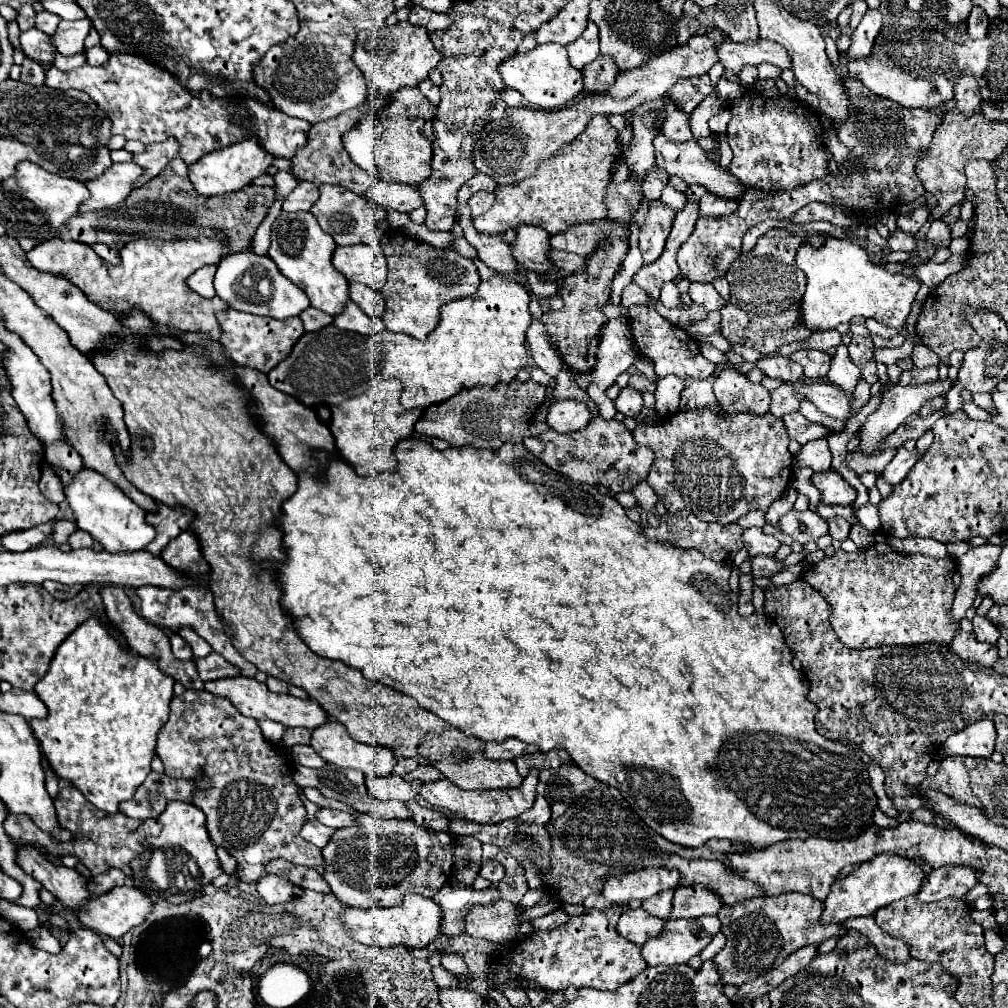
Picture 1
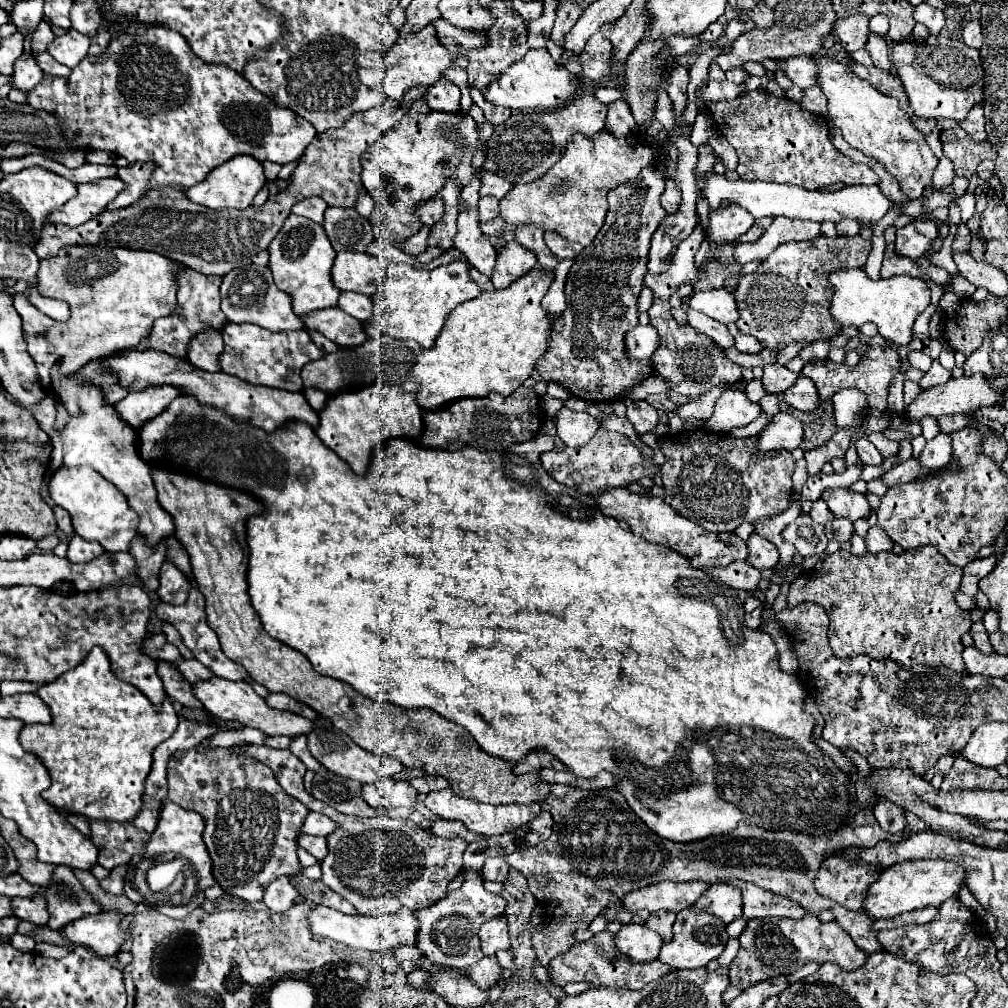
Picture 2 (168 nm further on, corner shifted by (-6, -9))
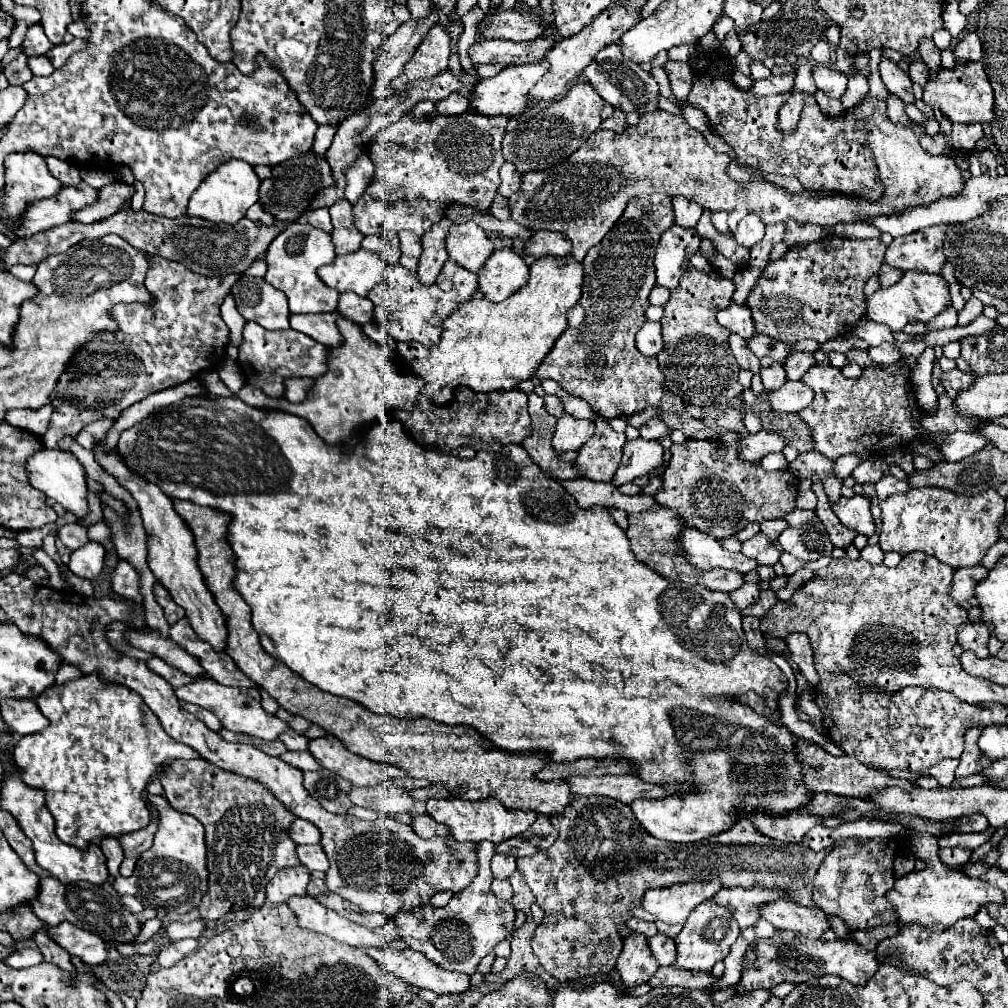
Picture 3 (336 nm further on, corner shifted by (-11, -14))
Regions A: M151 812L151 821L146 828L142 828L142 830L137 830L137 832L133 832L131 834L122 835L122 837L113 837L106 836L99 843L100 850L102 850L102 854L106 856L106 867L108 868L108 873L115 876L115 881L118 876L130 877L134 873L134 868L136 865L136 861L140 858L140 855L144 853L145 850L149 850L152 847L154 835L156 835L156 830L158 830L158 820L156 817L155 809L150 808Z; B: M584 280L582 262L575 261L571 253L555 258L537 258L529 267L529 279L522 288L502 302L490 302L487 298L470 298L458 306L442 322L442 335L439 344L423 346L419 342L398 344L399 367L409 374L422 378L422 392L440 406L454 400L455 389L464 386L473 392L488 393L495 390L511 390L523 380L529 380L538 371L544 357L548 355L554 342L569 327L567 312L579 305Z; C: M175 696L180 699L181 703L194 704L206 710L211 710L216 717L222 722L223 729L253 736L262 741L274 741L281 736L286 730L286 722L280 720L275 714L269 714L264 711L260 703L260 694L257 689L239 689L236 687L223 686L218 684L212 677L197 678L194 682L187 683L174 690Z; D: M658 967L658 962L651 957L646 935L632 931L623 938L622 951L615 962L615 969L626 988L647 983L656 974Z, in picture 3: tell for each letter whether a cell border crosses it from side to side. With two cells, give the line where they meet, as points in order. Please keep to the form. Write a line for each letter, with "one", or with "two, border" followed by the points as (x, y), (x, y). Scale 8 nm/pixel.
A: two, border (117, 837), (121, 849), (121, 858), (117, 867), (121, 875)
B: one
C: one
D: one

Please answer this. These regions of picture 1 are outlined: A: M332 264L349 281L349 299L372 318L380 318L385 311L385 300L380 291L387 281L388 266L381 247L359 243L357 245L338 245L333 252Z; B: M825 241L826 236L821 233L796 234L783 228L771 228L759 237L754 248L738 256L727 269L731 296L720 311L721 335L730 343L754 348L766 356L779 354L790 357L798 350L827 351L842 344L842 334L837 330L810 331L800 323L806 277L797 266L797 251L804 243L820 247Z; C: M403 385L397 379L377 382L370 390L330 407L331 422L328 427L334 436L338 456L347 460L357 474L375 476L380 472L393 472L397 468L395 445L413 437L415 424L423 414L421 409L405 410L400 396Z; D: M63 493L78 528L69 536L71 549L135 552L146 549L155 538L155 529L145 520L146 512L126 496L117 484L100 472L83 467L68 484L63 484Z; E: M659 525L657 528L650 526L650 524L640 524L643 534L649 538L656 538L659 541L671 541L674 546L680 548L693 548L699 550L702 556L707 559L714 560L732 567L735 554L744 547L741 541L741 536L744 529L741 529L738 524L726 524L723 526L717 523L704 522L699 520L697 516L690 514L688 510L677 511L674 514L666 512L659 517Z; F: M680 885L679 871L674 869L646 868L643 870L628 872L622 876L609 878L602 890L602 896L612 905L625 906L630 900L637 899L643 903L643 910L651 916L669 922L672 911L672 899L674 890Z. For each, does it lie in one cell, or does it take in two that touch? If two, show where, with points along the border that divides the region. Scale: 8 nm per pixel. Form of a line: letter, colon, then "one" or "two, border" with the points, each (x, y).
A: two, border (349, 283), (365, 283), (379, 291)
B: two, border (812, 331), (803, 339), (783, 344), (778, 349), (778, 353)
C: one
D: two, border (78, 529), (89, 533), (104, 548)
E: one
F: two, border (673, 891), (664, 889), (642, 901)

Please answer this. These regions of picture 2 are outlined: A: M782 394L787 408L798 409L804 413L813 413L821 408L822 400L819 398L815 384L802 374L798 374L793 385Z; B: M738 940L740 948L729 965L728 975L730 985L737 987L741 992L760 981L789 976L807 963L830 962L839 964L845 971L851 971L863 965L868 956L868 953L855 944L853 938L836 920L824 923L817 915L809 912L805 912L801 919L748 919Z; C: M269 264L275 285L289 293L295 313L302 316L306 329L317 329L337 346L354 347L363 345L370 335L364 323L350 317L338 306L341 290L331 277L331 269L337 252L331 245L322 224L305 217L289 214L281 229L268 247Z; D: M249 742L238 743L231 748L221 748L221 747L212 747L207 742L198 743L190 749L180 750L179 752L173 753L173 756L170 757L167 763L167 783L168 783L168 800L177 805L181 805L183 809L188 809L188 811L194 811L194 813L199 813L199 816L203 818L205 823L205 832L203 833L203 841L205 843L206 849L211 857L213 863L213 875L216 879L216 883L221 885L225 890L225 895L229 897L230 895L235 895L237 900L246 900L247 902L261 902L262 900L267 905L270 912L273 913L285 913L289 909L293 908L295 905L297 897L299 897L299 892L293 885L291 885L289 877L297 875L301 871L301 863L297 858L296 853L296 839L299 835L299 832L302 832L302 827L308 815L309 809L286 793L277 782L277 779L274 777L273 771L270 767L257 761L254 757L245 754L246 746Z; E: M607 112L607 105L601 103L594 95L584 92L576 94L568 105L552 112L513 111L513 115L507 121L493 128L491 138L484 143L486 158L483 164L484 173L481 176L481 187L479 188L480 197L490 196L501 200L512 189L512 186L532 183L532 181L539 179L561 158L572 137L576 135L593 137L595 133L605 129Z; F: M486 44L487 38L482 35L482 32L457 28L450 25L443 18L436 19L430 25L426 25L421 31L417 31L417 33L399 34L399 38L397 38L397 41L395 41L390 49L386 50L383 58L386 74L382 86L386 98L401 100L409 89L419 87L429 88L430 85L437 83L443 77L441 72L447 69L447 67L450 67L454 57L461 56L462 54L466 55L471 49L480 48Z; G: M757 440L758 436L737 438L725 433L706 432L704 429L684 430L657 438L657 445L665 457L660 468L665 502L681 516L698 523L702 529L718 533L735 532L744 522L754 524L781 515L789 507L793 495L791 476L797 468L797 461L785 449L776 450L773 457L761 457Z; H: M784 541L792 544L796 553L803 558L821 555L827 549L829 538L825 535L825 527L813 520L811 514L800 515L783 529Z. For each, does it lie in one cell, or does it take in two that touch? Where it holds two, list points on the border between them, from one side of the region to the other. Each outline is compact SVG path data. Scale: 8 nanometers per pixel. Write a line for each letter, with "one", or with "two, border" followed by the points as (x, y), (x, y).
A: one
B: one
C: two, border (337, 306), (319, 308), (301, 315)
D: two, border (288, 877), (281, 875), (275, 878), (264, 889), (263, 899)
E: two, border (484, 171), (487, 170), (503, 177), (511, 186)
F: two, border (430, 25), (435, 30), (438, 40), (453, 57)
G: one
H: one

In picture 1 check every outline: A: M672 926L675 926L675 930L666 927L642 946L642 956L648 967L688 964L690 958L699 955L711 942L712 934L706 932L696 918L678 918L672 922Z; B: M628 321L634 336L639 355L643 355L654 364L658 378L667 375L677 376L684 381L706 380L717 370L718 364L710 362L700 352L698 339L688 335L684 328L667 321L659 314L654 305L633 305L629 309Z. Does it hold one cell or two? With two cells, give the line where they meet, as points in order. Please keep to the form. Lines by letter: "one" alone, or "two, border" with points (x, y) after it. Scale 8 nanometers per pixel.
A: one
B: one

